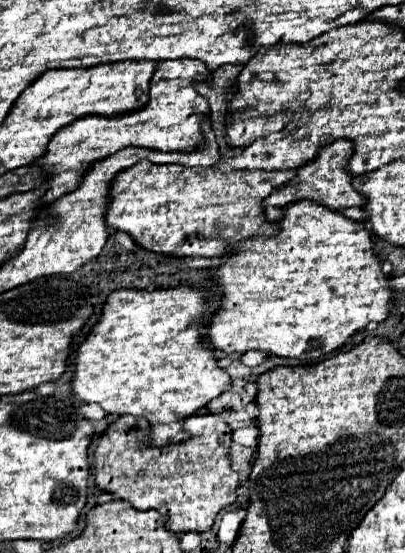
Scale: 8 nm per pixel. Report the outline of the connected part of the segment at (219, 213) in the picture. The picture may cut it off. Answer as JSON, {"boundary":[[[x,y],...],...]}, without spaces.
{"boundary":[[[143,159],[113,177],[105,223],[131,235],[137,245],[159,255],[221,257],[229,253],[231,243],[277,233],[263,217],[261,201],[293,177],[293,169],[223,173],[213,167],[155,165]]]}

